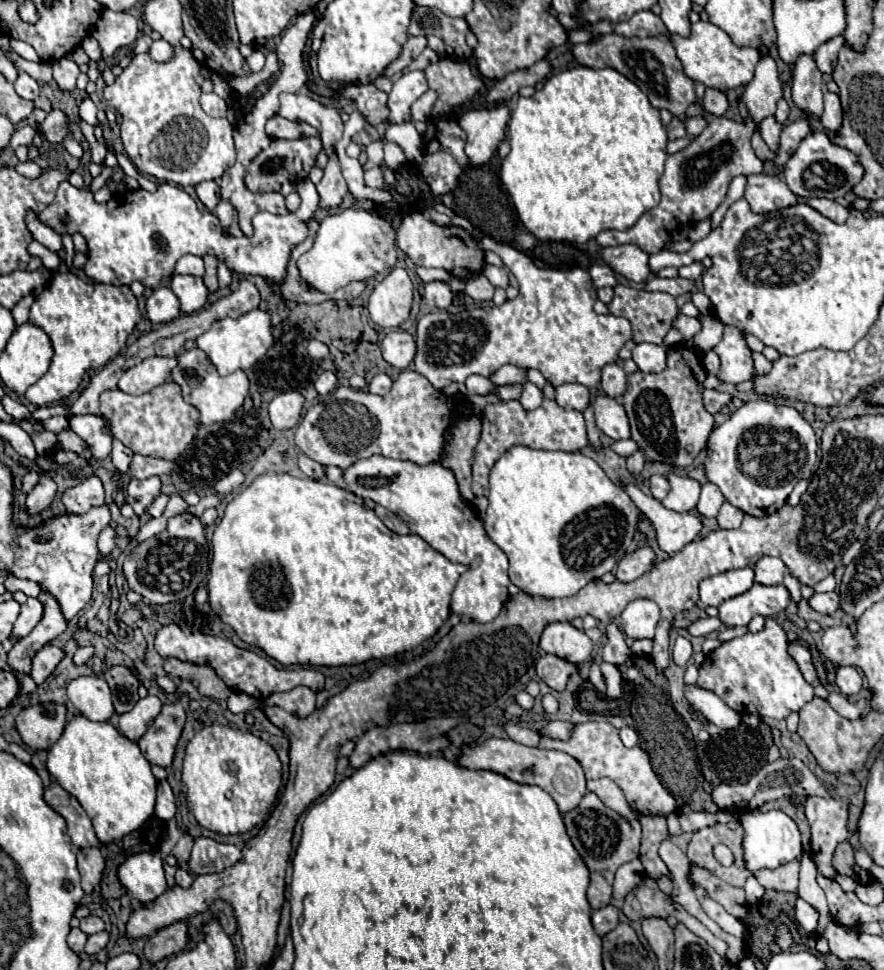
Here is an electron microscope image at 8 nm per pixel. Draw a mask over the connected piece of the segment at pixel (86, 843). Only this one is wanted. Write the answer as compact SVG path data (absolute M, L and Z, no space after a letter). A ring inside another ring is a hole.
M55 779L49 787L45 787L45 801L55 813L59 813L67 821L67 833L75 847L81 849L99 845L89 815L73 795L69 795L59 783L55 783Z

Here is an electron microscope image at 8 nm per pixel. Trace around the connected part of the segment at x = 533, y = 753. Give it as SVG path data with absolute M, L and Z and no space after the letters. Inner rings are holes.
M487 739L481 745L467 745L467 747L463 747L463 757L459 759L459 765L469 767L469 769L489 769L489 771L501 773L507 779L517 781L517 783L539 785L541 789L551 793L551 797L557 801L561 813L573 811L587 793L587 779L585 779L585 773L583 773L579 761L575 761L573 757L569 757L567 753L561 753L561 751L525 747L511 739Z

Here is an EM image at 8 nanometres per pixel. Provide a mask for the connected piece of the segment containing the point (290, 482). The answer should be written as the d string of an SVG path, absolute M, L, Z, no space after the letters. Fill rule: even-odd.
M265 473L259 475L249 487L245 487L239 495L235 495L227 507L221 523L215 527L213 533L213 561L210 565L207 589L208 603L211 609L221 617L223 623L231 625L235 633L249 645L255 645L263 649L269 657L279 661L281 665L357 665L369 659L383 659L397 653L405 653L415 649L421 641L433 637L437 629L447 621L451 613L451 593L461 573L465 573L465 567L461 564L451 563L445 559L439 551L435 551L429 543L425 543L419 535L395 535L391 529L387 529L381 519L375 515L373 509L365 507L363 499L333 485L333 483L321 483L307 477L291 477L287 473Z

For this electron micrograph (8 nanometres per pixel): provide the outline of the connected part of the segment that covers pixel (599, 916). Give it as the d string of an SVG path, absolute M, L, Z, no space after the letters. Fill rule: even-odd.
M607 905L607 907L599 909L599 911L593 911L591 921L593 921L595 931L603 937L603 935L607 935L609 931L613 931L619 925L619 911L613 905Z

